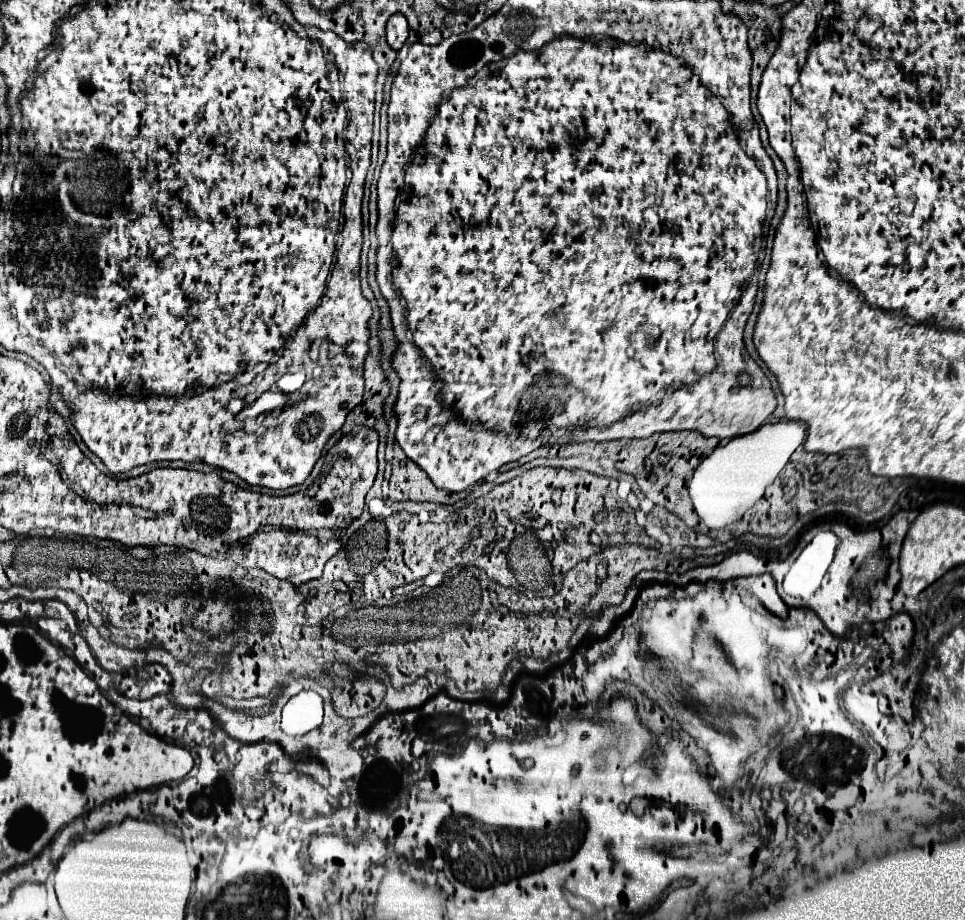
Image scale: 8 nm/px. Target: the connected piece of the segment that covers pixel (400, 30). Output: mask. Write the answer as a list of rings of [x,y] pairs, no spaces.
[[[394,13],[388,23],[386,23],[386,39],[388,39],[388,45],[396,51],[400,51],[400,47],[404,45],[408,37],[408,23],[406,23],[406,17],[402,13]]]

